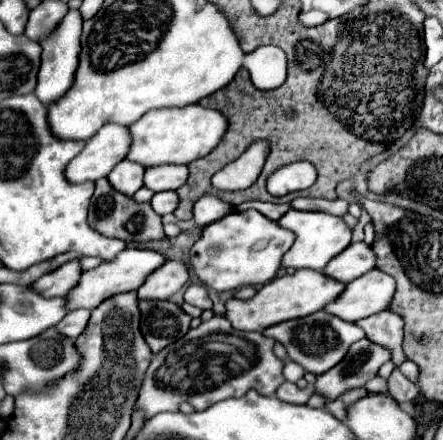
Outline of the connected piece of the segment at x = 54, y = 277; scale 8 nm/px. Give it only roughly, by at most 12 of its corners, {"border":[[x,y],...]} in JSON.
{"border":[[79,258],[39,278],[33,288],[47,298],[67,296],[81,278]]}

